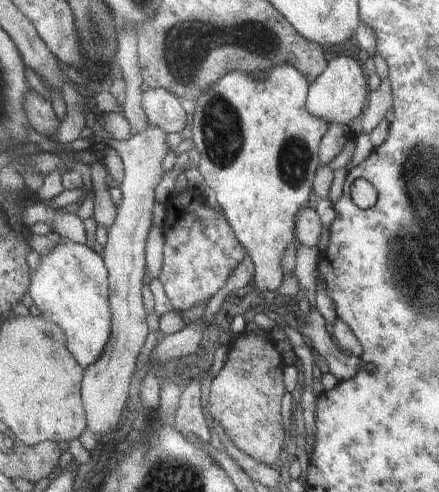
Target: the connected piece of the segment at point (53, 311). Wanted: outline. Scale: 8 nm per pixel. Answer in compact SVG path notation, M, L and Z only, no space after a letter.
M62 236L60 239L49 253L40 256L39 265L31 272L29 295L42 316L64 329L68 348L87 369L103 356L111 339L109 270L104 257L88 246Z

